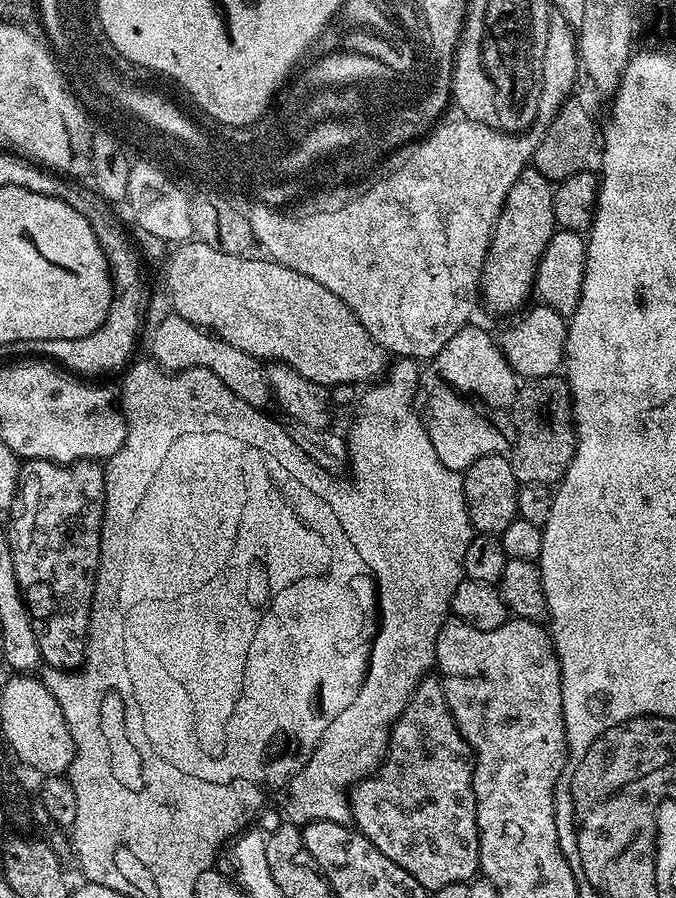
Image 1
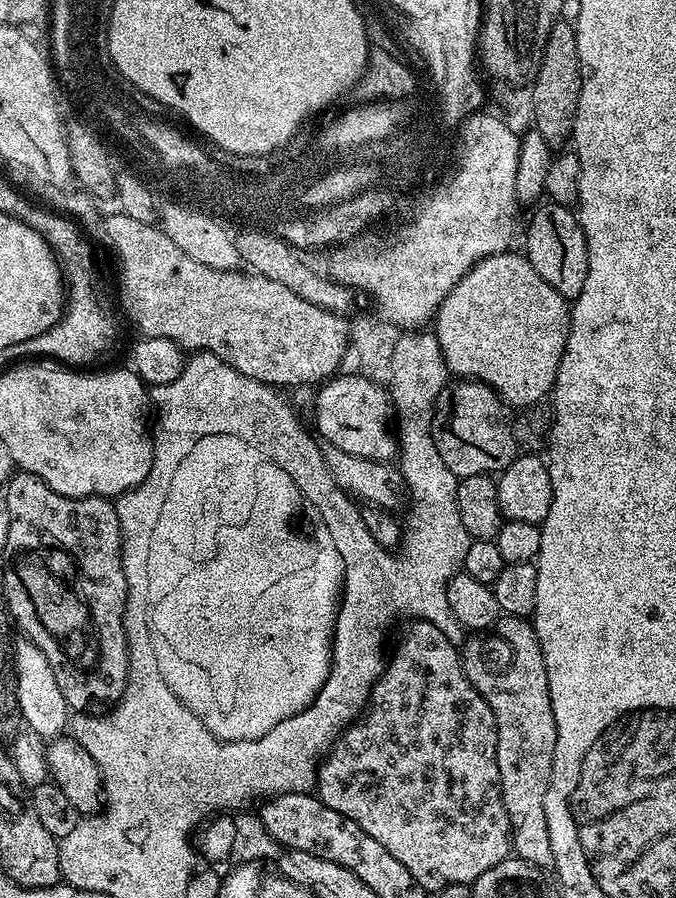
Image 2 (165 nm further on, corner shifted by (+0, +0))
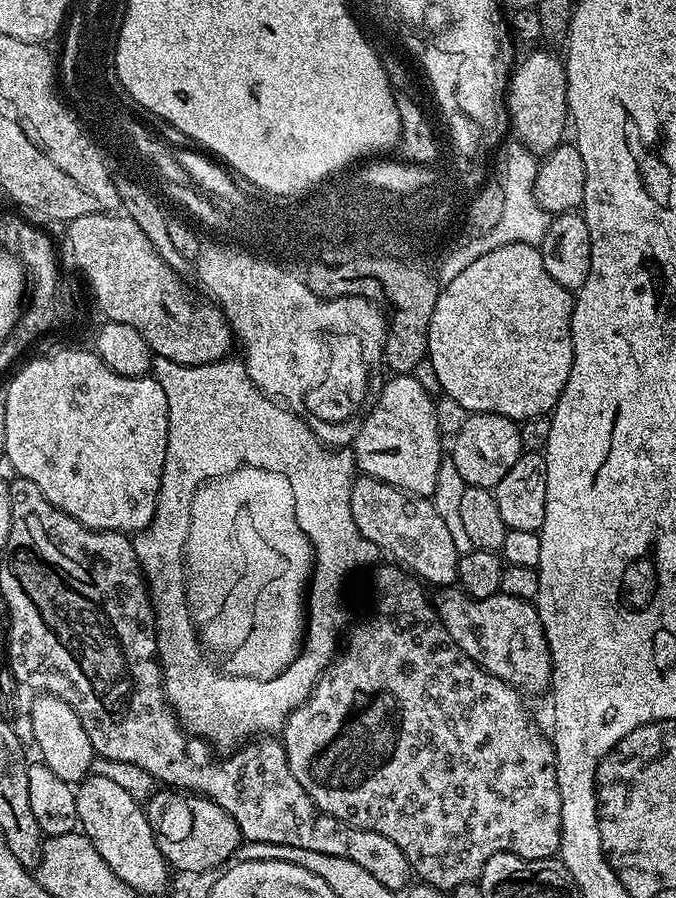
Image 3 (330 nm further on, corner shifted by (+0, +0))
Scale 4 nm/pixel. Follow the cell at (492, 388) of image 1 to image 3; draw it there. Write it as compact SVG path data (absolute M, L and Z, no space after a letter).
M474 412L463 418L465 420L452 440L450 458L467 487L495 489L496 484L502 482L506 470L510 470L510 466L514 466L514 462L518 462L524 452L520 441L520 424L489 412Z

